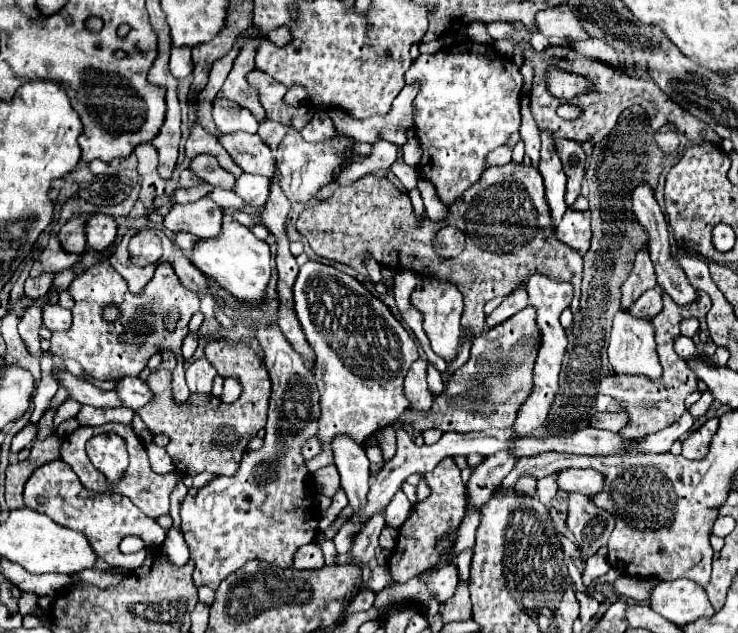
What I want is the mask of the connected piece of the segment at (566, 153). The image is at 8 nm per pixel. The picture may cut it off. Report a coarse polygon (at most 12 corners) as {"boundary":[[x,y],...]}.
{"boundary":[[554,139],[562,159],[566,205],[580,195],[586,153],[574,141]]}

